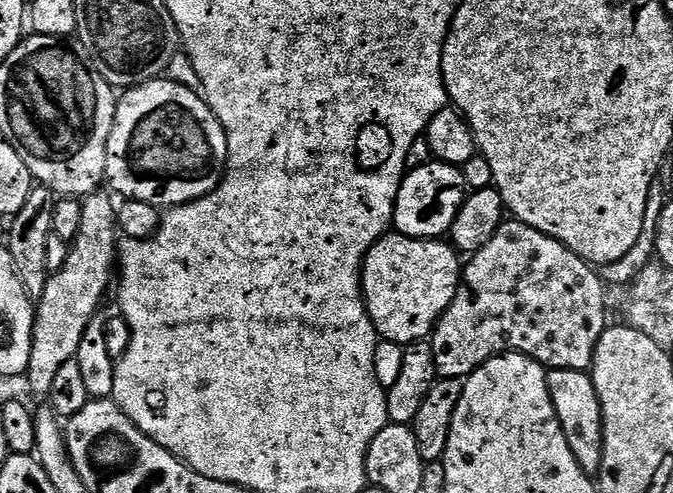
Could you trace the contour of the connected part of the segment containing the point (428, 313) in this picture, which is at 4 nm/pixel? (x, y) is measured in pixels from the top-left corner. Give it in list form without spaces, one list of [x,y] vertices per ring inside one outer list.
[[[385,234],[372,245],[362,265],[362,295],[368,309],[368,317],[377,333],[385,341],[401,346],[416,343],[431,337],[440,315],[456,297],[456,290],[462,283],[462,260],[451,243],[440,238],[417,240],[414,236]]]

